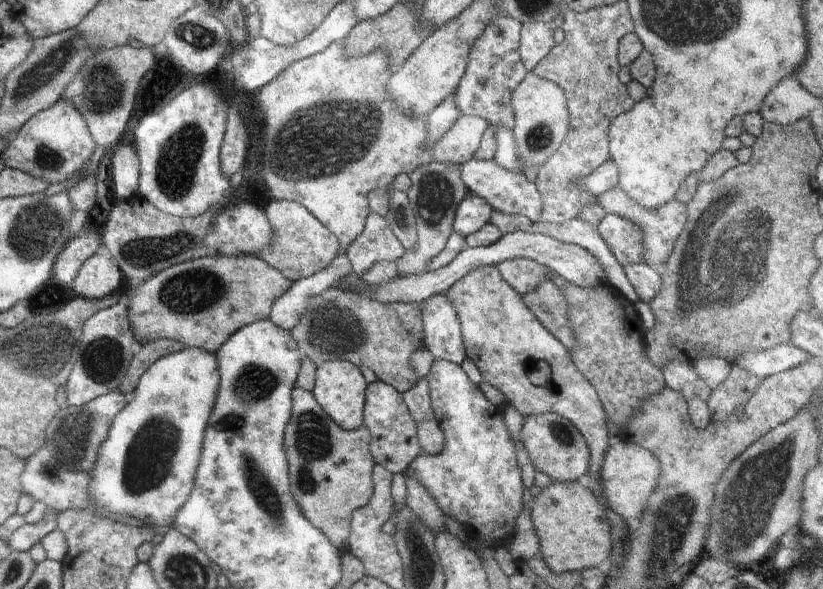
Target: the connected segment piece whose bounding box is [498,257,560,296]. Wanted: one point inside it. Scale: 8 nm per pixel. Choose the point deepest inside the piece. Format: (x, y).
(525, 274)

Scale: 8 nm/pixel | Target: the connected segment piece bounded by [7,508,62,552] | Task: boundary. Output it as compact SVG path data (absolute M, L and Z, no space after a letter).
M46 509L42 520L35 525L24 524L16 529L12 536L7 540L12 551L29 551L35 545L35 542L42 540L49 532L57 528L59 515L62 514L56 509Z

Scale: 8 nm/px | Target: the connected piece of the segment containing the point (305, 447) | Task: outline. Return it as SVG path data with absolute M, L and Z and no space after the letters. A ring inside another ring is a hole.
M295 386L292 391L292 408L288 428L284 435L284 450L289 468L289 485L301 513L322 531L330 542L342 553L347 552L347 542L351 533L351 516L355 510L370 502L373 493L371 477L373 466L377 464L371 453L371 432L368 427L353 431L338 426L330 415L316 402L311 391Z

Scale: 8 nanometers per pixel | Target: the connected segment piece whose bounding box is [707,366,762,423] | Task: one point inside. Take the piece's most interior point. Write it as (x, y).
(732, 395)

